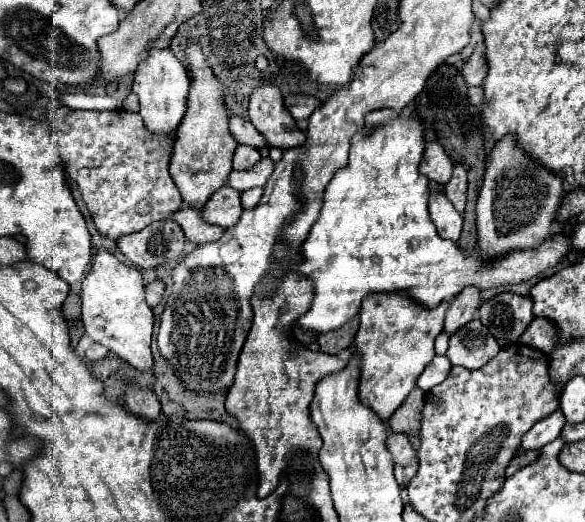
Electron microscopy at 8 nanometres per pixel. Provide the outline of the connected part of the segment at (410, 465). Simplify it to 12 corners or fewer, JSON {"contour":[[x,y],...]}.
{"contour":[[406,434],[386,438],[394,476],[402,488],[418,470],[412,440]]}

